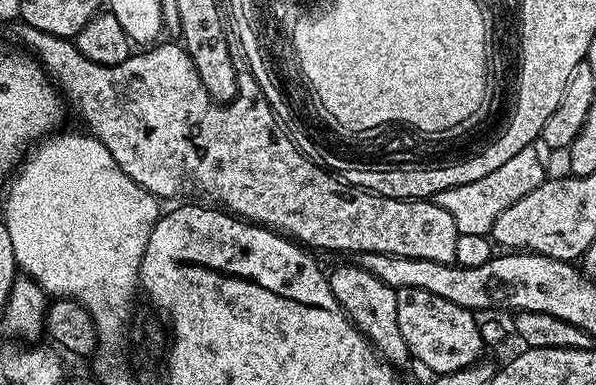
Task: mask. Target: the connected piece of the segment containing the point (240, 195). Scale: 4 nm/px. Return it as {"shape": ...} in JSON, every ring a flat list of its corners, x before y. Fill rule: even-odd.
{"shape":[[25,25,22,30,21,41,26,45,22,46,36,57,41,68,49,74,50,81,56,84,66,106,85,120,84,128,97,137,107,151,111,151,111,159,119,163,121,170,151,195,159,199,177,197,184,189,194,185,199,192,214,197,217,200,214,202,220,203,228,212,255,225,280,231,313,251,330,249,333,253,350,255,407,255,411,259,454,264,458,231,451,214,431,199,391,199,348,185,336,172,304,157,273,114,266,90,248,71,240,74,236,99,218,103,207,95,203,79,199,79,199,71,195,71,195,63,191,63,191,55,187,55,184,45,180,43,157,43,148,50,150,53,146,57,130,55,123,59,123,63,104,65,91,63,91,59,80,53,68,37,56,37,30,25]]}

